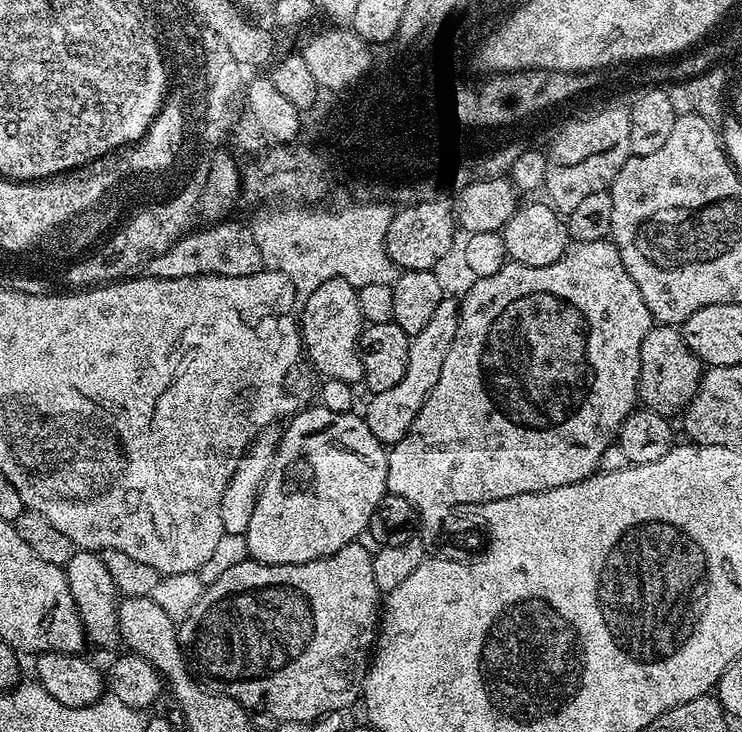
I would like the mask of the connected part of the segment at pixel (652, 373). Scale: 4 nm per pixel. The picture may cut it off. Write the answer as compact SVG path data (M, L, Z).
M657 323L642 338L638 400L643 407L669 418L675 417L675 412L683 413L698 390L701 375L700 359L686 346L679 327Z

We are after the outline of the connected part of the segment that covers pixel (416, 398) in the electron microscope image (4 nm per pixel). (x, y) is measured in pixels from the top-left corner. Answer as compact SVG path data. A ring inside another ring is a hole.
M446 298L438 302L438 310L426 322L426 330L418 330L418 334L411 337L410 354L406 362L406 374L390 390L377 392L371 397L368 409L362 412L366 426L370 426L370 434L378 438L378 442L385 446L397 444L410 430L410 422L418 418L418 410L426 402L430 390L438 382L438 374L442 374L442 362L446 362L446 350L450 350L450 342L454 342L454 334L458 334L458 318L460 317L460 300Z

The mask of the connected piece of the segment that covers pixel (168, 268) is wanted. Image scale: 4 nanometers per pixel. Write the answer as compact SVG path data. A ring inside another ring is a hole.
M221 219L212 222L209 228L201 232L189 231L175 240L160 256L150 258L144 263L142 272L146 276L159 276L162 280L186 278L187 276L252 276L264 268L262 250L258 250L258 242L254 238L251 227L247 223L235 224L232 220Z

